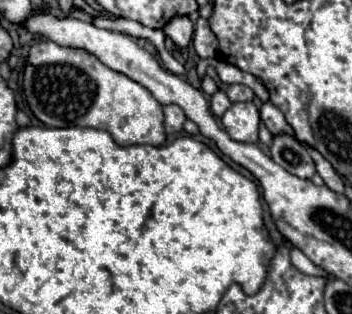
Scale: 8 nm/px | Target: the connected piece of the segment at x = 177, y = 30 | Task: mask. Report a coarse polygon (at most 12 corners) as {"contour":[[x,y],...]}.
{"contour":[[175,16],[163,28],[175,46],[185,48],[193,38],[193,22]]}

